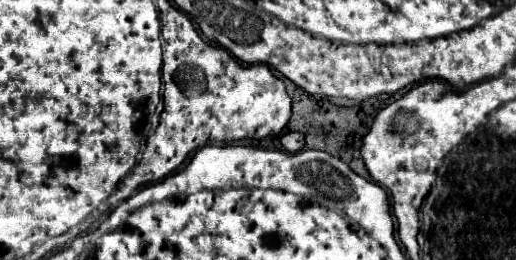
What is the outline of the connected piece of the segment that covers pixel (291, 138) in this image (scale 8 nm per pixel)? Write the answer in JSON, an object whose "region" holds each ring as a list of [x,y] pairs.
{"region":[[[288,131],[288,133],[282,133],[280,143],[282,143],[282,147],[286,151],[296,153],[296,151],[304,149],[304,135],[302,133],[296,133],[296,131]]]}

